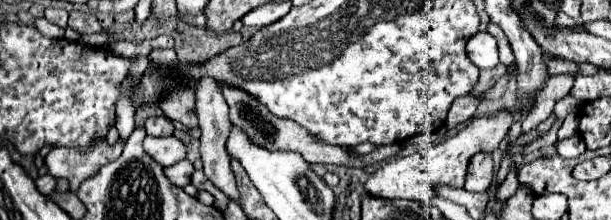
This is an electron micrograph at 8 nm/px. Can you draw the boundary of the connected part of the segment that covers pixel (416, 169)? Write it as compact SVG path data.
M499 109L493 115L483 115L479 119L471 119L465 129L461 129L457 135L449 137L447 141L439 145L425 147L413 155L399 157L377 169L365 183L365 193L383 197L383 199L417 199L423 203L429 203L433 193L431 189L437 183L447 183L451 187L463 187L467 167L475 153L487 153L491 155L499 143L505 139L513 125L513 113L507 109Z

